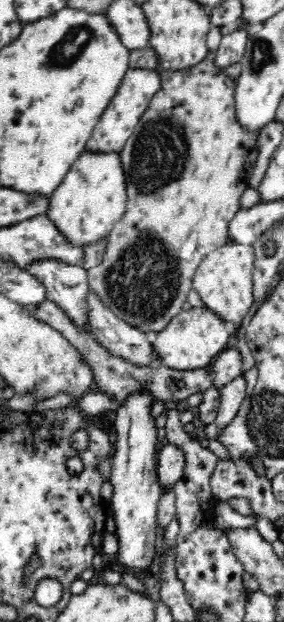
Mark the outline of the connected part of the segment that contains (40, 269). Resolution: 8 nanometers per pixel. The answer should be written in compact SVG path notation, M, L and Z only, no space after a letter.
M51 257L35 259L27 263L25 269L46 285L47 299L53 300L59 304L59 307L63 307L67 311L67 315L71 315L75 319L77 325L83 325L83 327L88 328L86 320L84 320L86 317L86 310L84 310L86 300L84 298L86 297L85 293L89 290L87 270Z

